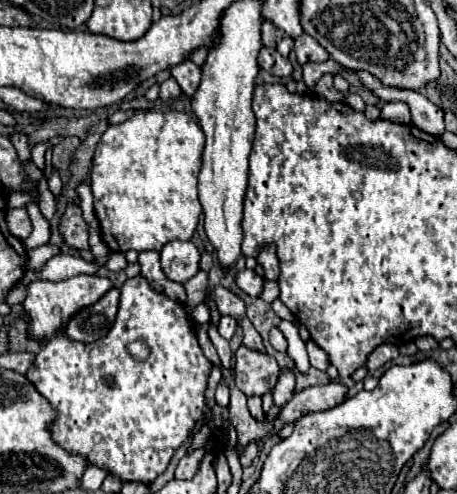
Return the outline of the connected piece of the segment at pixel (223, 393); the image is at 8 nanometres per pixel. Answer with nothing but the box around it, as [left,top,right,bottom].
[216,381,230,407]

